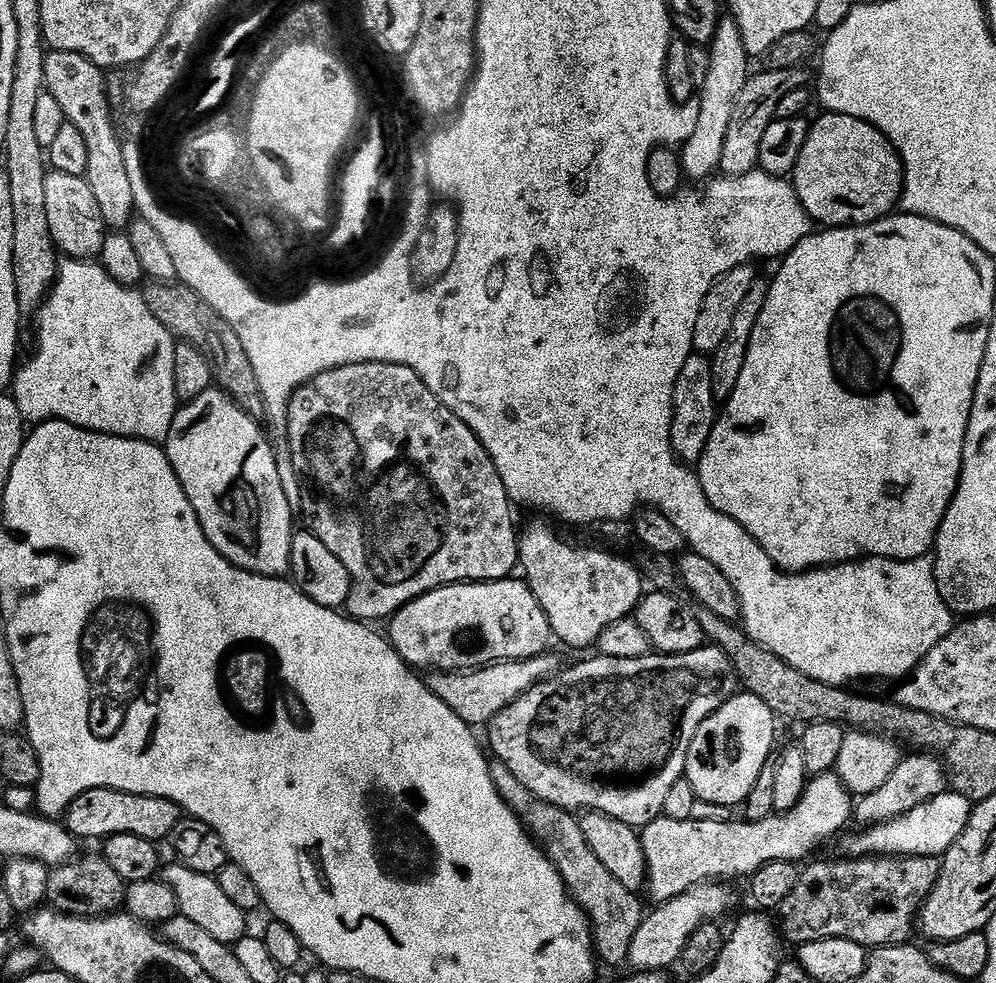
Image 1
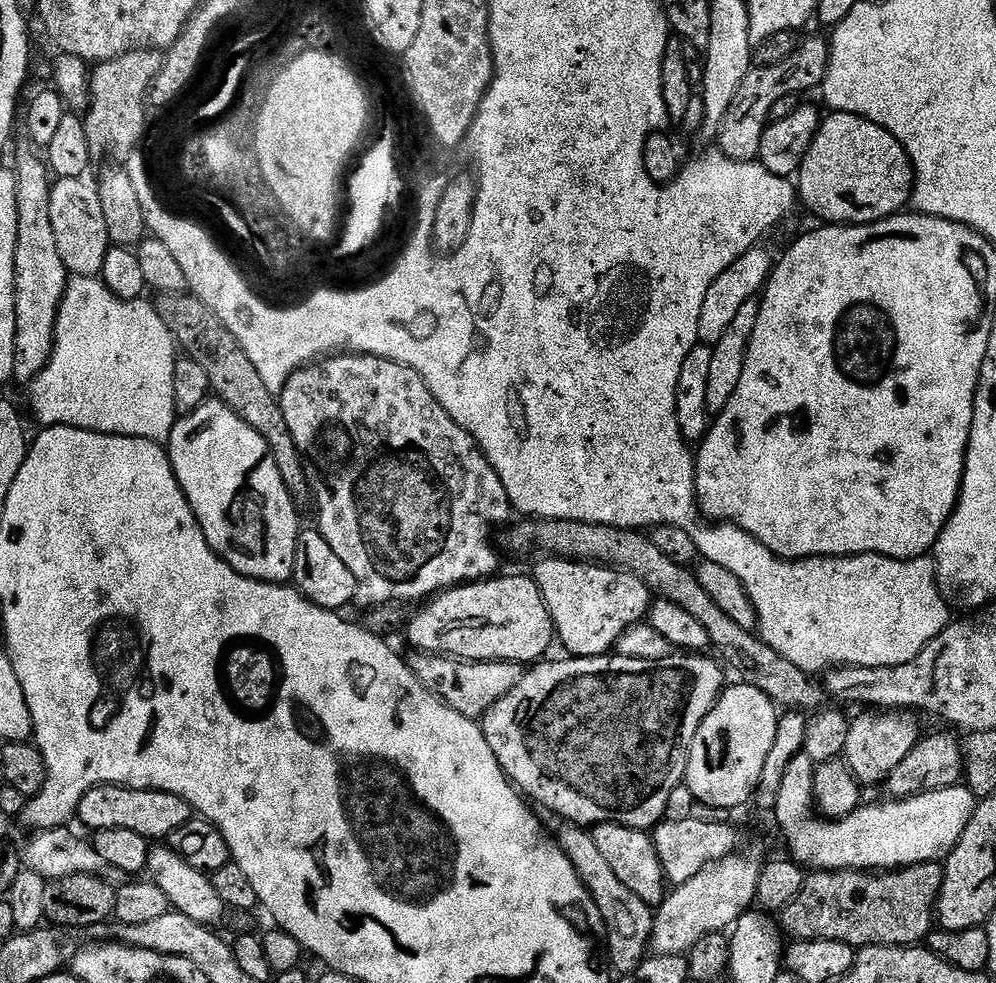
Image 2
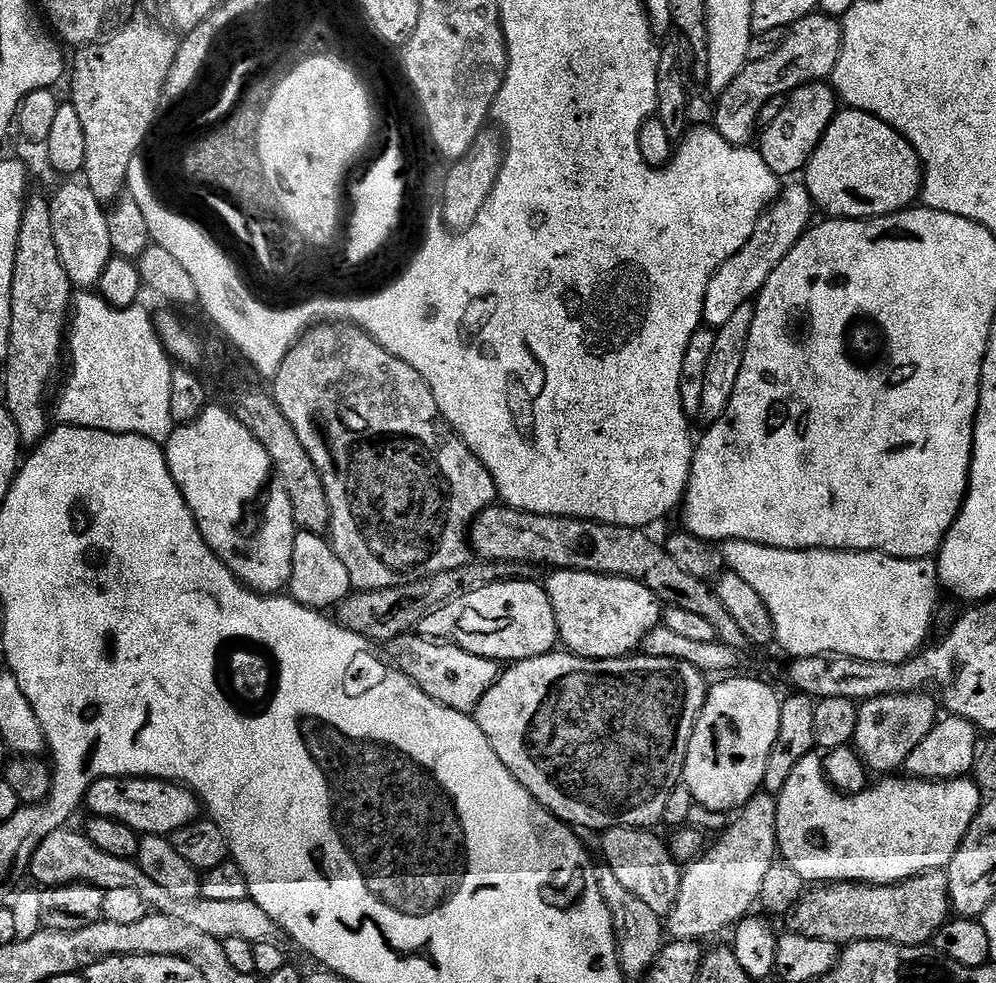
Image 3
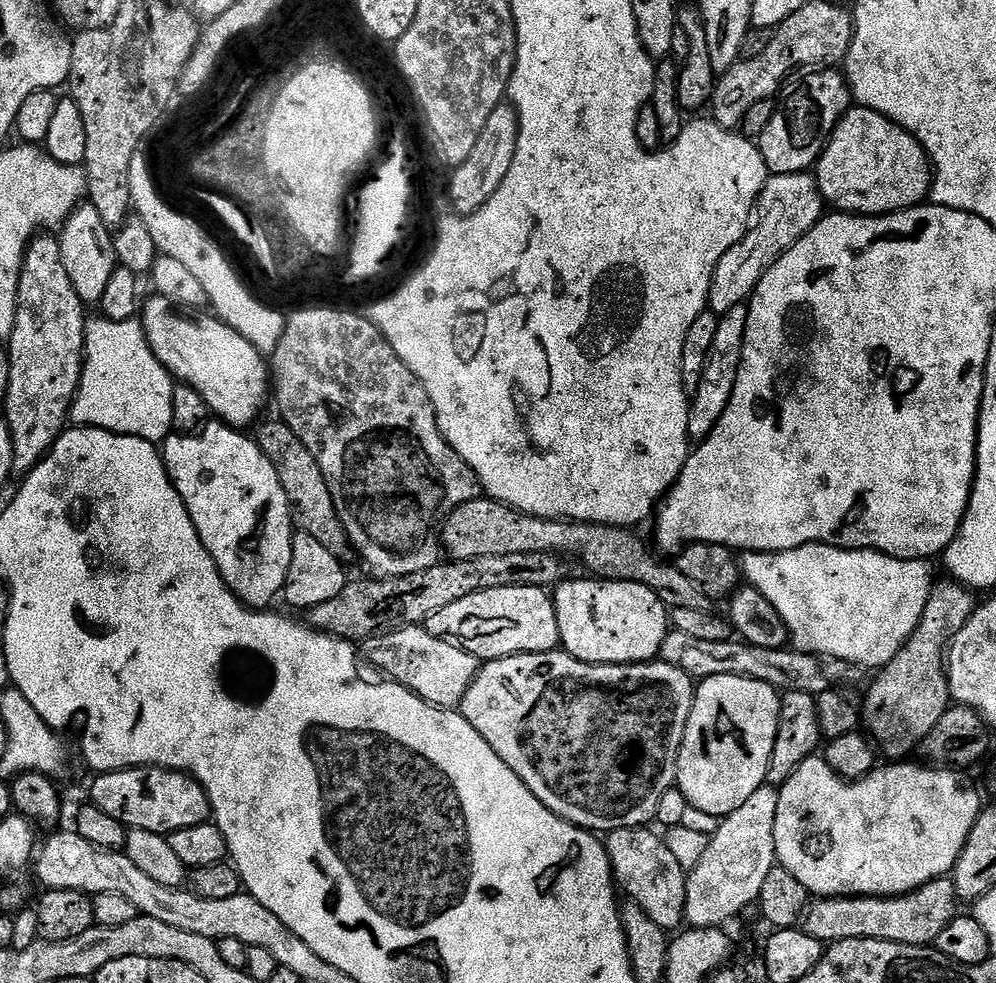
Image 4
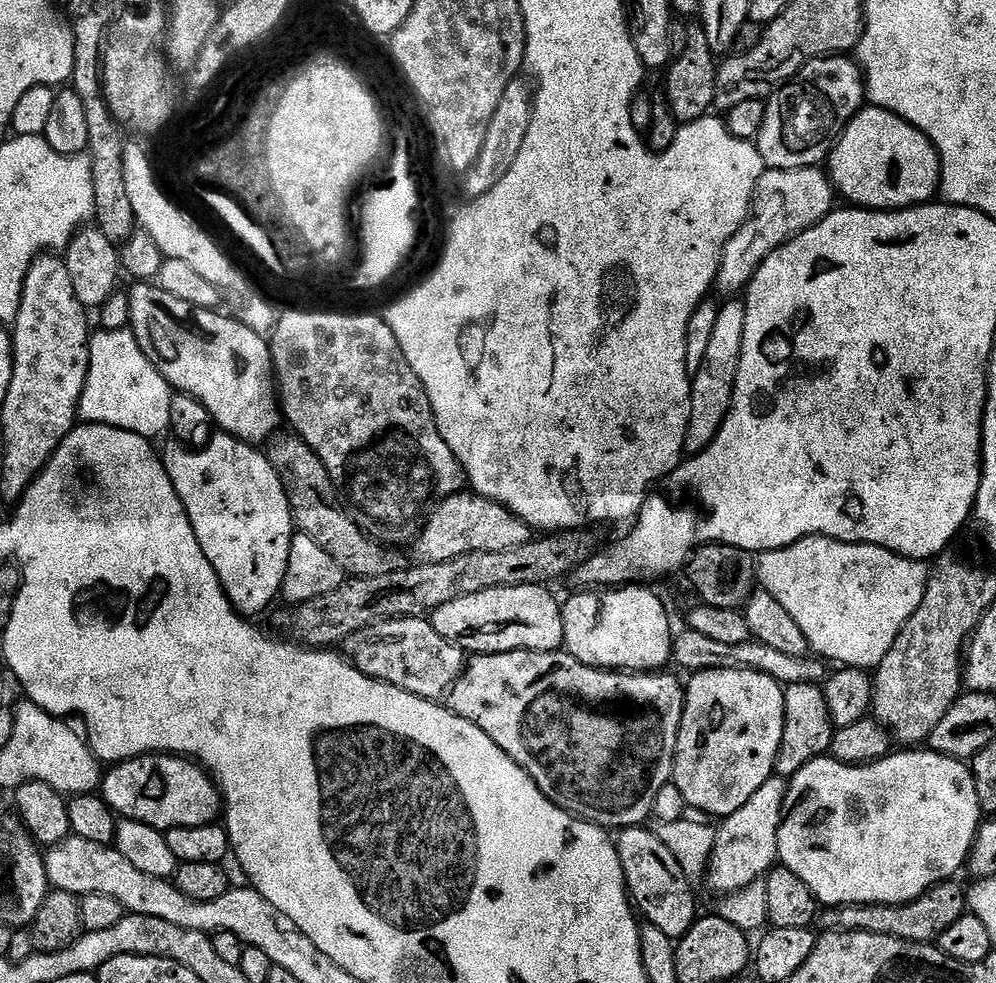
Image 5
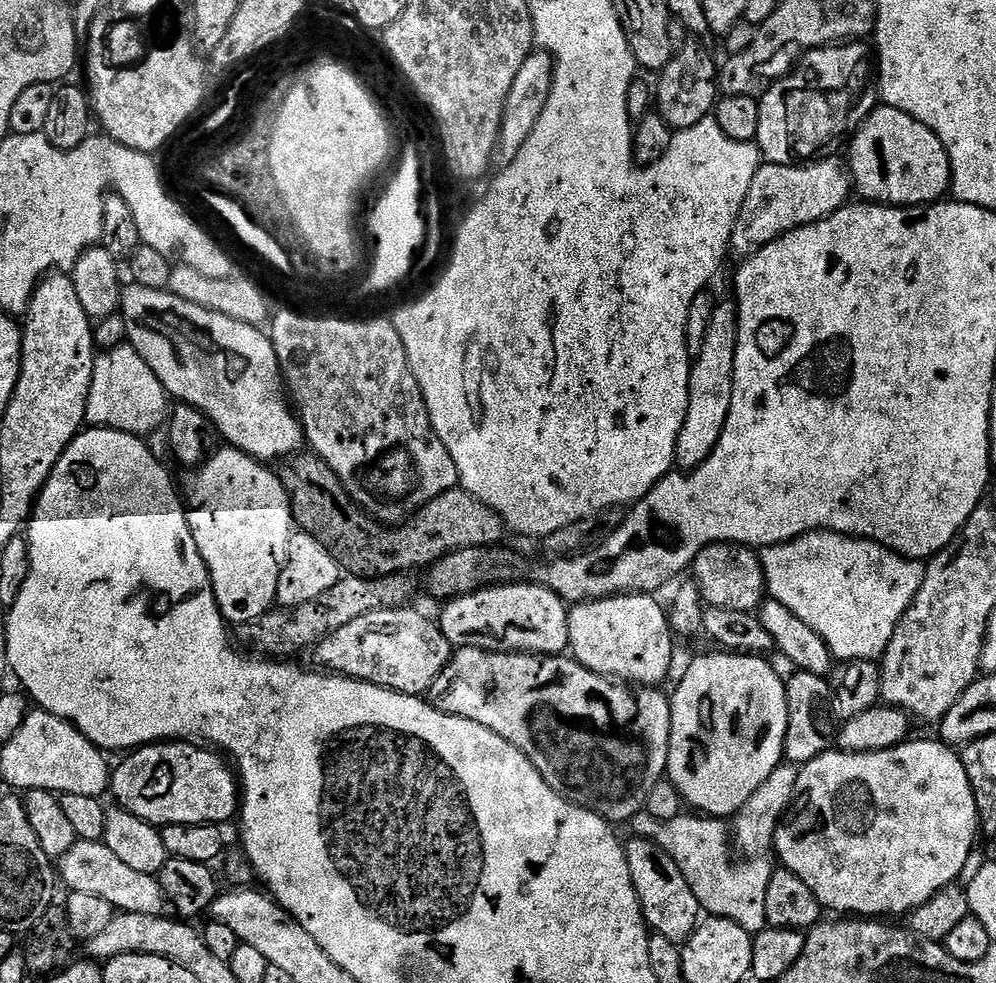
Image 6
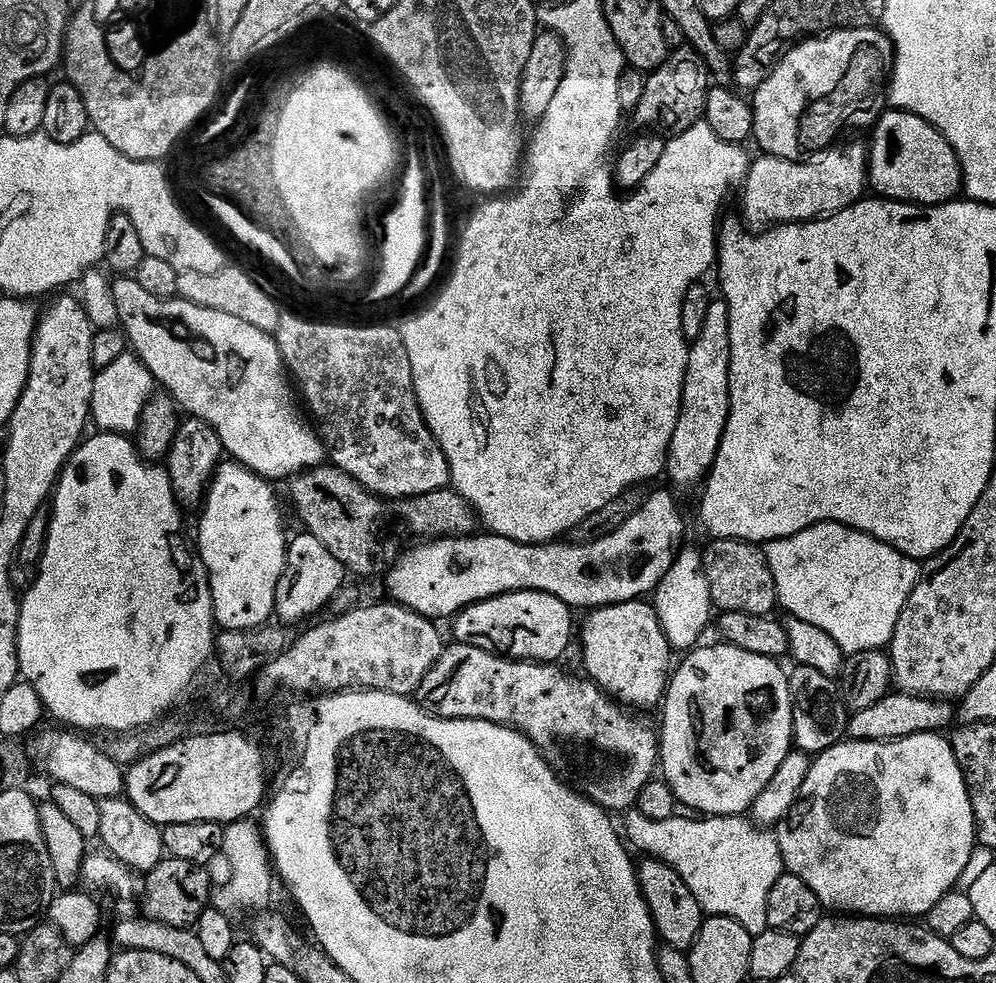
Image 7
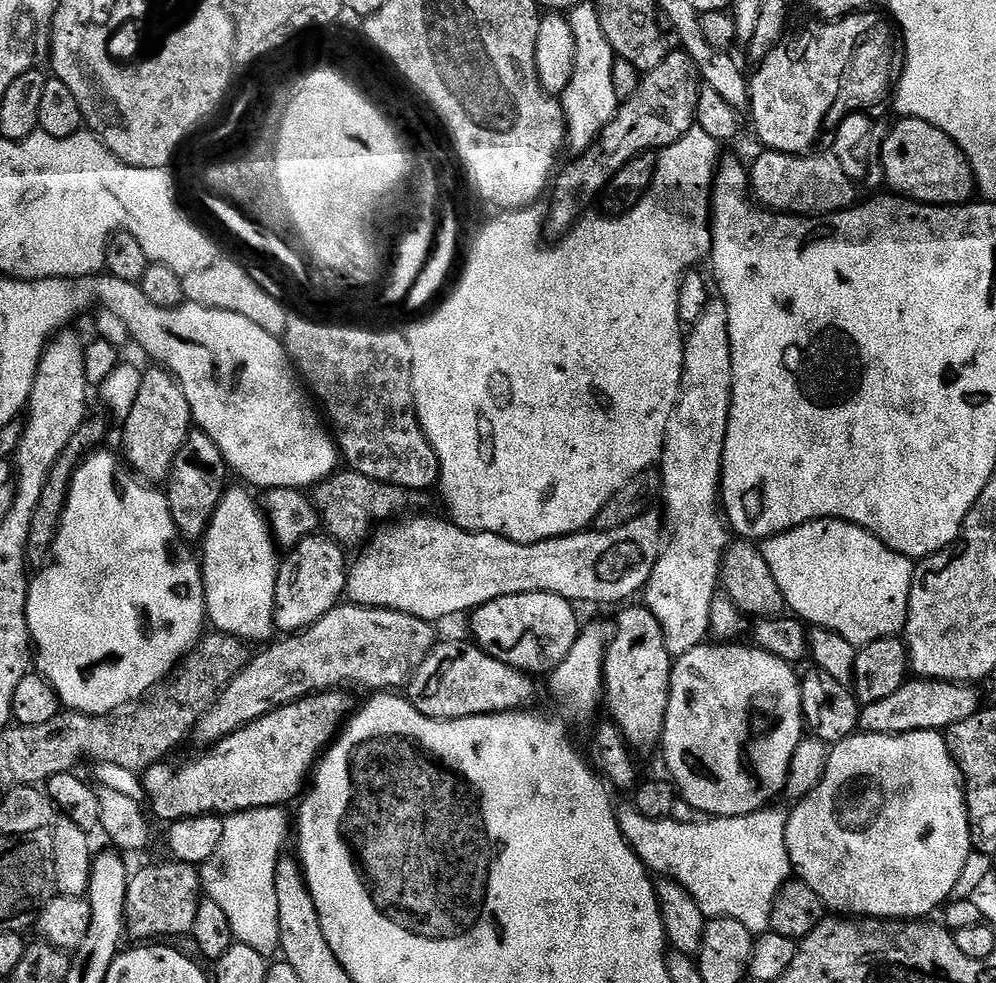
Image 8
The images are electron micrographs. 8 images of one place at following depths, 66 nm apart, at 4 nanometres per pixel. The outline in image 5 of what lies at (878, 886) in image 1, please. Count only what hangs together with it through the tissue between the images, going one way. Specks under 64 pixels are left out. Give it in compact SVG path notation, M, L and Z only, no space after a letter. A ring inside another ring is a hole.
M955 879L943 880L908 904L846 904L838 909L825 907L819 913L818 924L824 930L886 934L906 942L936 944L940 936L946 934L946 930L950 930L950 926L954 926L954 922L968 912L965 885L956 883Z

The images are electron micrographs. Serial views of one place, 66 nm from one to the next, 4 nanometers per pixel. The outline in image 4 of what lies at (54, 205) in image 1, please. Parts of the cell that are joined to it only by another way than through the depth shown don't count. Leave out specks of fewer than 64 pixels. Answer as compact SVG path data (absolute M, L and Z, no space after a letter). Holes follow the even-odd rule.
M90 202L81 203L68 215L58 232L62 263L66 265L66 274L70 274L70 282L74 282L74 290L78 290L85 305L99 305L110 274L117 268L116 251L114 250L113 233L102 222L98 210Z

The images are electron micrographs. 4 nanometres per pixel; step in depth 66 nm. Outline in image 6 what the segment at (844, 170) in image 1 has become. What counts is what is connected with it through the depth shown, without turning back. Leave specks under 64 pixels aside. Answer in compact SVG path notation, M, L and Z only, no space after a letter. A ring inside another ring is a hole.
M877 106L855 132L846 168L855 191L860 191L865 201L889 206L927 206L949 195L952 171L946 146L918 118L897 108Z

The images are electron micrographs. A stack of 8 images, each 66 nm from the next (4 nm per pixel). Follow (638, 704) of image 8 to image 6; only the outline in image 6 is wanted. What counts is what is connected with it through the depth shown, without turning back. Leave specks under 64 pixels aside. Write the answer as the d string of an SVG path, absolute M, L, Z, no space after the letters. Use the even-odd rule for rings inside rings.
M652 594L585 600L568 614L568 648L586 670L632 686L660 686L672 668L674 633L669 613Z

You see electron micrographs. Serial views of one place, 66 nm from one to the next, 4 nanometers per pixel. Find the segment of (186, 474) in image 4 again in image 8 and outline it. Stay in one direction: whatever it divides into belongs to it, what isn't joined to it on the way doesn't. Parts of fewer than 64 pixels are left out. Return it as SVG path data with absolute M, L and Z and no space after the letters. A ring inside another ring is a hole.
M229 487L225 491L202 541L204 606L215 631L237 636L245 642L268 642L273 639L276 619L278 548L261 505L252 501L251 491L240 488Z

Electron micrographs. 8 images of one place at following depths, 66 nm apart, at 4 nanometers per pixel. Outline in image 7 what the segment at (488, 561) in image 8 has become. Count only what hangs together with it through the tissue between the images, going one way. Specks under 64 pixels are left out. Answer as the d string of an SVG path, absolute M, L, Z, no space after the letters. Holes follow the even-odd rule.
M656 492L653 496L649 495L644 501L644 505L638 510L638 514L634 514L634 518L630 518L630 522L625 522L622 526L618 526L618 530L614 530L614 534L606 534L606 538L596 540L592 544L583 542L571 542L572 544L564 544L568 542L549 542L546 544L523 544L517 540L510 538L502 538L501 536L493 536L491 534L473 534L471 536L445 536L443 538L432 538L427 542L420 542L417 548L412 548L409 552L404 552L400 556L400 561L393 566L388 572L388 592L393 601L409 608L411 612L416 612L420 616L429 618L437 618L436 616L455 617L456 613L468 608L472 604L480 604L484 600L489 600L495 596L501 596L507 592L541 592L542 594L550 594L557 596L563 604L568 605L573 610L595 610L597 608L605 608L611 604L625 604L631 600L640 600L648 598L655 593L657 586L666 574L666 570L670 570L670 566L676 560L677 552L681 551L684 540L684 520L680 517L680 508L676 505L676 500L668 492Z

